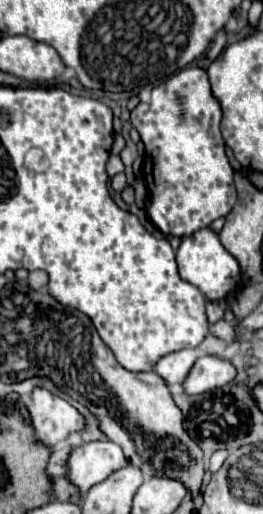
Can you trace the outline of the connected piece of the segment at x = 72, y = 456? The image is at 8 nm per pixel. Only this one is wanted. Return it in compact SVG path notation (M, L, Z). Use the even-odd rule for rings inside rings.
M97 440L73 448L67 456L67 478L83 498L89 488L127 466L123 451L111 440Z

